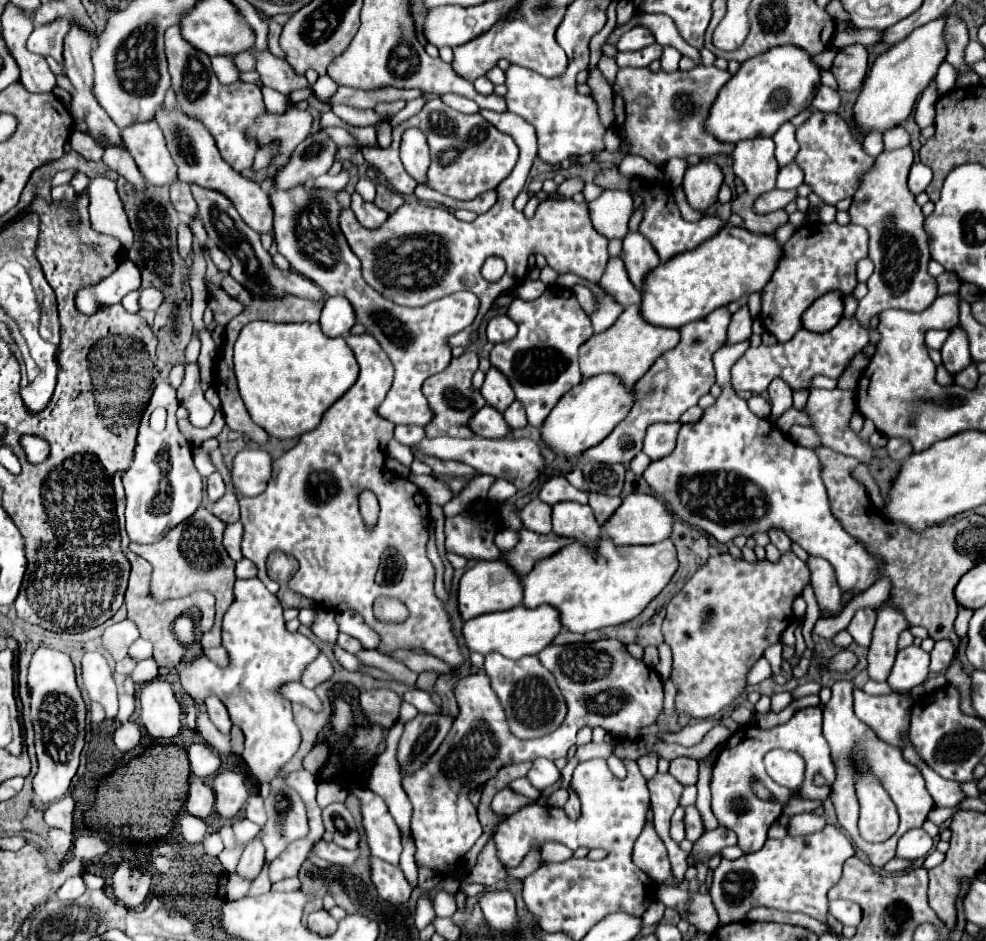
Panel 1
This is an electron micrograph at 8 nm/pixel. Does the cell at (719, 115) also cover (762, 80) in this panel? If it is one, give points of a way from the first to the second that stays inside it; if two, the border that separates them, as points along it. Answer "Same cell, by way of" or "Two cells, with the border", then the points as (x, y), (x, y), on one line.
Same cell, by way of (741, 98)

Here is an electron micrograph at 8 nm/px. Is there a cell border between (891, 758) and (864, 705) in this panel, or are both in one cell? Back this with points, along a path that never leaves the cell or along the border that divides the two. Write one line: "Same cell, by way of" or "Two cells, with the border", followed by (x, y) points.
Two cells, with the border (854, 687), (853, 707), (855, 715), (865, 725), (868, 725), (877, 734), (879, 739), (882, 739), (886, 744), (894, 745), (894, 748), (901, 749)

